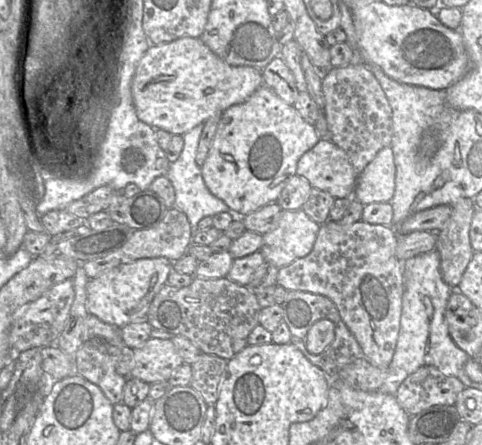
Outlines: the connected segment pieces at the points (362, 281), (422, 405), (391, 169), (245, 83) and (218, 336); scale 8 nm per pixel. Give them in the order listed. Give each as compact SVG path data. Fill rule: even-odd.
M328 220L322 224L319 228L316 240L314 242L311 252L302 257L294 260L287 266L283 266L278 269L277 273L277 285L282 286L287 291L298 290L304 292L310 292L314 294L320 294L326 296L336 305L340 316L349 330L352 332L359 345L361 346L363 357L366 358L372 365L380 369L388 369L397 345L400 321L402 314L402 301L404 294L404 275L403 275L403 261L396 257L396 245L397 245L397 229L390 225L370 224L359 220L351 225L341 225L337 222Z
M422 366L400 385L396 399L411 417L438 405L455 405L465 385L454 376L447 376L434 366Z
M390 146L382 148L358 175L351 199L367 205L390 202L395 191L396 167Z
M181 37L146 50L135 70L131 91L142 122L172 135L183 135L217 112L244 102L263 84L261 70L229 65L200 38Z
M227 276L216 279L194 277L190 285L181 288L165 283L154 296L146 319L155 329L174 336L186 337L202 353L213 354L229 360L248 345L249 334L259 324L261 309L255 293L251 292L246 286L233 282Z

